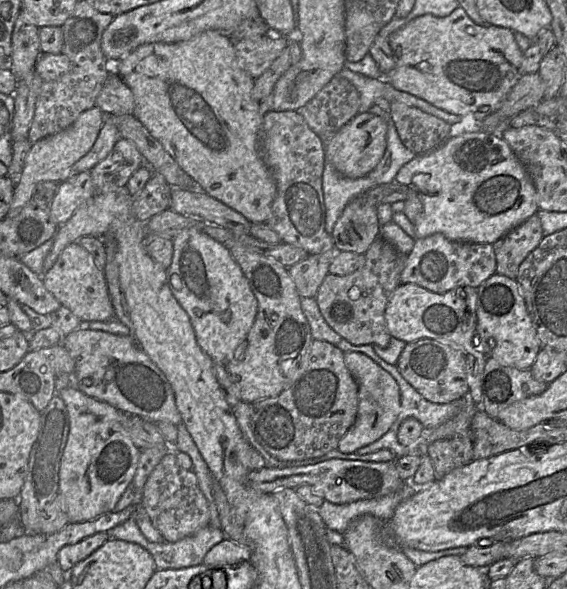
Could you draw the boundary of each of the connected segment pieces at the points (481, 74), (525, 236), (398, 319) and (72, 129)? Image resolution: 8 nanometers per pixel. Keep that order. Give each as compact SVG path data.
M458 6L446 17L431 14L419 16L388 37L396 65L383 76L395 89L421 98L435 107L460 117L473 114L481 122L501 106L507 94L522 76L523 51L518 47L514 32L494 25L479 26Z
M535 213L495 241L492 246L496 259L496 273L515 279L520 264L543 237L540 219Z
M414 283L400 284L391 294L385 309L385 322L391 337L405 343L420 339L433 339L460 350L466 358L468 376L468 396L480 407L482 400L483 373L486 364L486 355L479 347L477 335L477 288L470 286L457 287L443 294L426 290Z
M94 106L82 112L66 129L42 138L31 146L24 167L16 179L8 217L16 216L33 198L34 189L38 183L43 181L60 183L64 180L66 172L91 150L105 121L105 116L99 107Z

